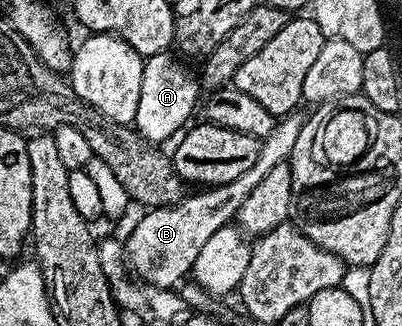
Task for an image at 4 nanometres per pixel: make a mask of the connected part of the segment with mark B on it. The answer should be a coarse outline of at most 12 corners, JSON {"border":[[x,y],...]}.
{"border":[[305,116],[277,118],[229,183],[145,210],[127,266],[152,286],[187,280],[202,245],[291,156]]}

